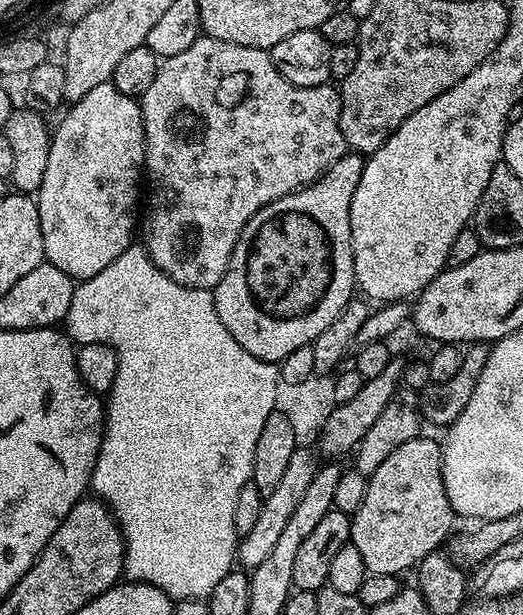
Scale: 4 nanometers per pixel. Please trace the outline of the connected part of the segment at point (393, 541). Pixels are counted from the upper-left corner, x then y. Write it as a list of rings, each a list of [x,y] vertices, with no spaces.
[[[419,436],[408,440],[408,444],[400,444],[400,448],[396,448],[396,452],[392,452],[392,456],[388,456],[388,460],[384,460],[384,464],[380,464],[380,468],[368,476],[368,492],[364,492],[364,504],[360,504],[350,520],[349,545],[358,549],[369,573],[388,572],[402,576],[405,570],[413,571],[418,562],[433,550],[439,549],[454,530],[452,528],[456,515],[444,488],[442,448],[437,441],[434,443],[426,437]]]

